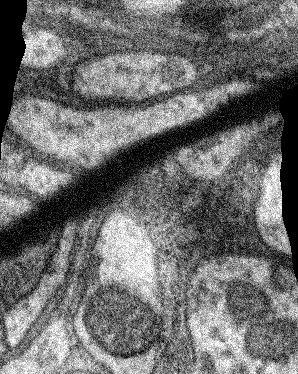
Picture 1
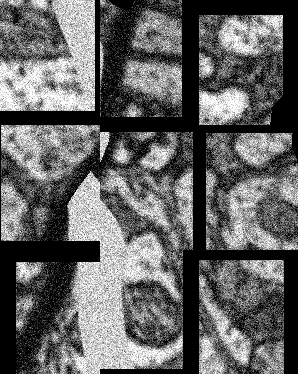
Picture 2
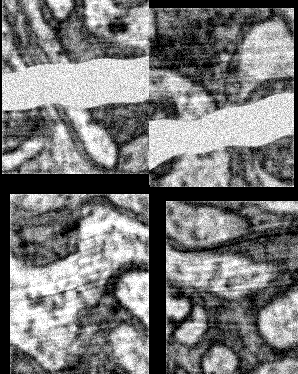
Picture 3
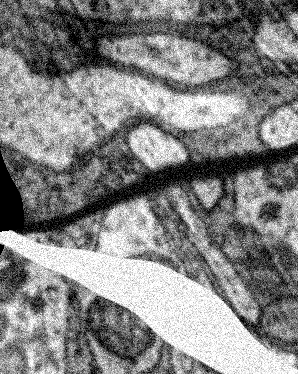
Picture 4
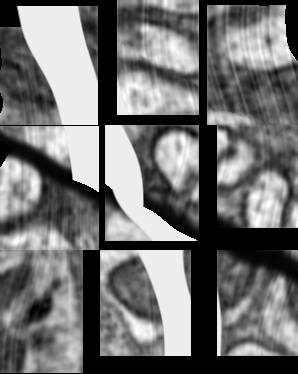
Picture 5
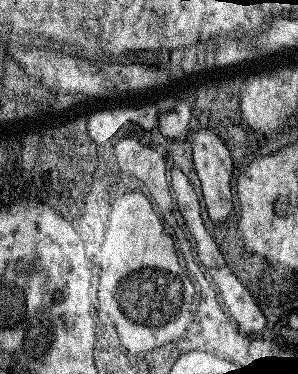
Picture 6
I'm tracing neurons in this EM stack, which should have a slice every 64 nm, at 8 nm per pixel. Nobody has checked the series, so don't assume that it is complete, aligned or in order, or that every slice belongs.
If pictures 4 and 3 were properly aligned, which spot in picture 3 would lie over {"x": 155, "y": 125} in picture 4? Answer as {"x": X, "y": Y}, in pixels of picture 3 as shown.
{"x": 144, "y": 266}

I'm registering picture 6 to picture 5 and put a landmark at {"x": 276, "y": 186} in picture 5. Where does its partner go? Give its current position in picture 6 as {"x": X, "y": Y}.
{"x": 217, "y": 153}

